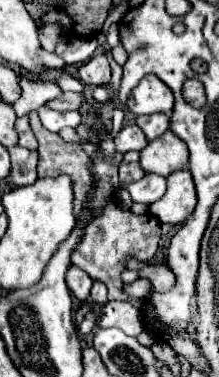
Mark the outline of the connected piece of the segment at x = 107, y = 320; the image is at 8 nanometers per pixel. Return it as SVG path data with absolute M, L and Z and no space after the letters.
M116 300L104 304L98 326L102 328L116 326L130 336L138 336L144 330L142 320L140 320L140 310L134 308L134 304L130 302L116 302Z

